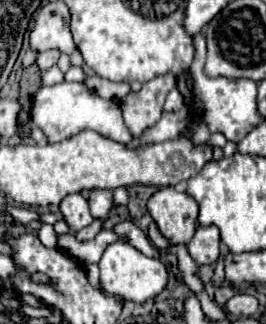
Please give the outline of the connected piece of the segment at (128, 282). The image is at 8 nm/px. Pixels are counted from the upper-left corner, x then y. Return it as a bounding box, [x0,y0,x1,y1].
[100,243,168,301]

